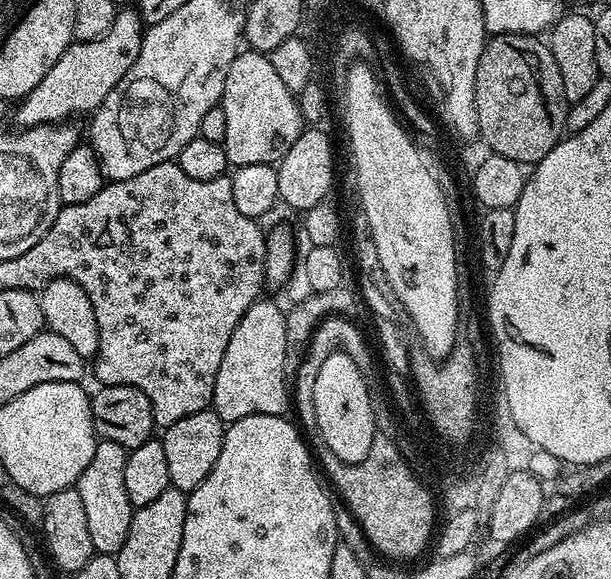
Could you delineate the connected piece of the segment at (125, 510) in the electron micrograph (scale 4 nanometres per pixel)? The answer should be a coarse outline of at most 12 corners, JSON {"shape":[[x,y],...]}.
{"shape":[[97,441],[74,489],[90,544],[113,556],[133,506],[122,444]]}

